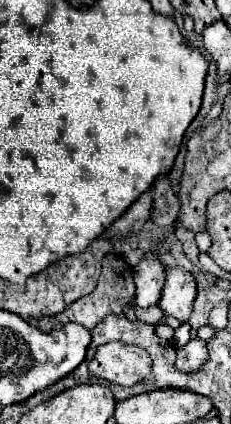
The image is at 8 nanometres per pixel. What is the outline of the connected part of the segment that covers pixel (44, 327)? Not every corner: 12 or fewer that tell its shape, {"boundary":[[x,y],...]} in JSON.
{"boundary":[[122,254],[102,260],[92,294],[56,316],[28,320],[42,332],[66,322],[92,330],[134,298],[132,266]]}

